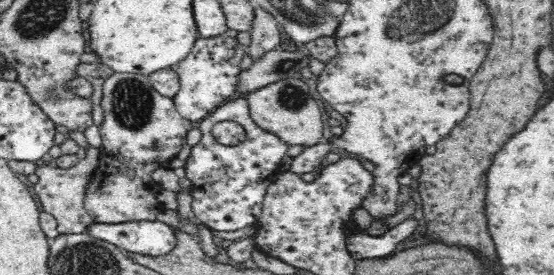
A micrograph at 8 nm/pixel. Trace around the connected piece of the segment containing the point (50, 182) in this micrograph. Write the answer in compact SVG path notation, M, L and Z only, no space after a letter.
M91 147L87 150L86 158L69 169L49 167L44 162L38 163L35 173L38 174L39 180L34 187L39 195L39 202L41 202L43 210L55 217L59 235L69 233L81 234L86 232L86 226L93 221L89 214L85 212L84 198L89 180L99 166L99 160L100 149Z

